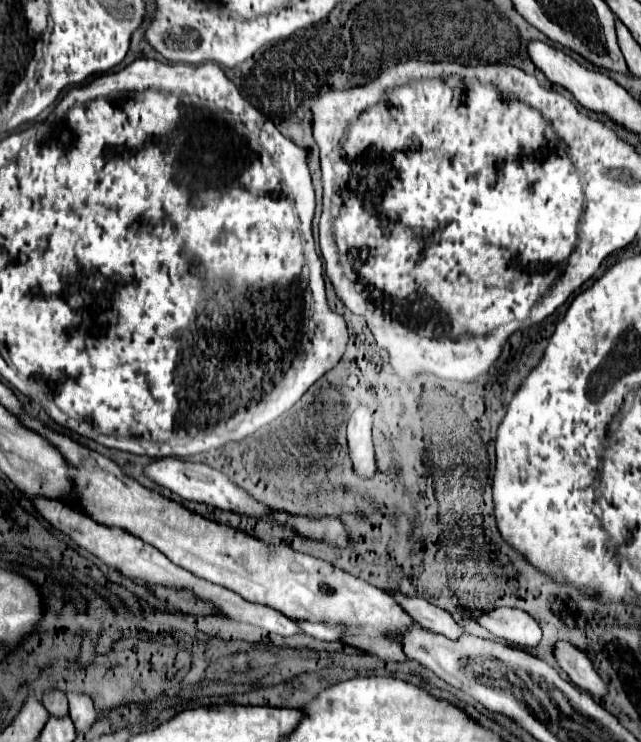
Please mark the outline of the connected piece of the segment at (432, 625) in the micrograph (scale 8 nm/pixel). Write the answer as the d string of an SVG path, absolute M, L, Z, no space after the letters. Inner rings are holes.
M391 595L391 597L421 627L427 627L429 631L435 631L435 633L443 633L451 639L459 639L459 635L463 635L459 625L453 621L453 617L445 609L441 609L421 597L409 597L409 595Z

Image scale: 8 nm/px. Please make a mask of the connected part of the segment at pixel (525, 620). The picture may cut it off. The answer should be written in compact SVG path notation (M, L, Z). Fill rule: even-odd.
M497 607L487 613L481 613L479 617L475 617L475 621L481 627L485 627L489 633L493 633L495 637L509 641L523 649L537 645L541 639L539 625L535 623L535 619L531 615L527 615L521 609Z

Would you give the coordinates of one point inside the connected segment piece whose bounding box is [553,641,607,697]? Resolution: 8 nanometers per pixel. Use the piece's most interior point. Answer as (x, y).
(573, 661)

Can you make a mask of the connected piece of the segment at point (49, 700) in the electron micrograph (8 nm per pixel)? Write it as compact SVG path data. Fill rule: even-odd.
M47 689L43 693L43 701L41 703L49 711L49 715L53 715L53 717L67 717L69 715L67 697L59 689Z

